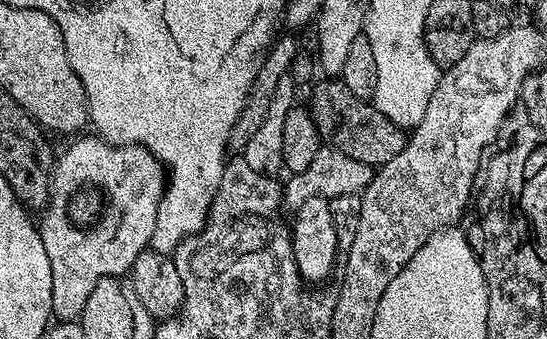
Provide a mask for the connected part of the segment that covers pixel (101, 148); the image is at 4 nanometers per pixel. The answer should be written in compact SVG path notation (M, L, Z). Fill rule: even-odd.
M74 138L65 156L60 156L53 169L53 181L49 203L40 212L39 230L43 249L47 249L47 261L51 261L51 305L53 315L61 321L73 321L81 316L91 291L99 281L114 277L125 277L132 272L135 261L150 246L157 231L157 211L161 207L161 196L167 186L167 171L150 151L132 147L114 147L100 138ZM76 183L113 183L113 200L109 208L100 212L96 223L89 226L75 225L69 217L69 200Z

